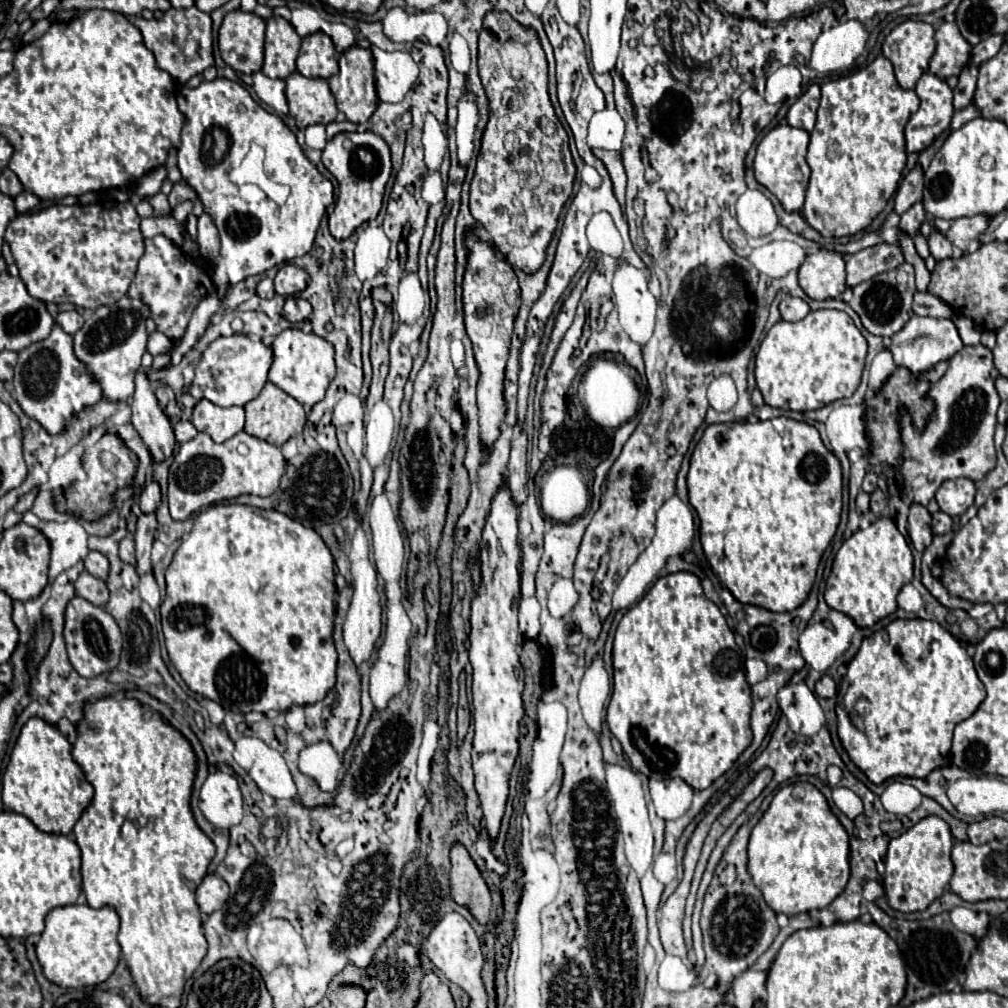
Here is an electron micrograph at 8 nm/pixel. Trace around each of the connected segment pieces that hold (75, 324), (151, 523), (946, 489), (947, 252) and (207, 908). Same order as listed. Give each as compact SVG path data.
M69 309L69 311L57 313L55 321L57 321L57 325L59 325L65 333L73 335L77 329L81 329L81 325L83 325L85 319L83 319L83 315L79 315L75 309Z
M143 513L137 519L137 529L135 529L135 545L137 545L137 571L147 573L151 571L151 543L155 539L155 513Z
M951 479L951 481L945 481L939 487L935 499L937 499L937 503L939 503L943 513L947 513L951 517L963 515L973 505L975 483L971 479Z
M931 225L931 235L929 235L929 251L931 255L941 261L941 259L947 259L951 257L951 243L945 235L941 235L941 231L937 231L933 225Z
M215 873L207 875L197 887L197 905L205 915L219 911L227 901L227 897L229 897L229 885Z

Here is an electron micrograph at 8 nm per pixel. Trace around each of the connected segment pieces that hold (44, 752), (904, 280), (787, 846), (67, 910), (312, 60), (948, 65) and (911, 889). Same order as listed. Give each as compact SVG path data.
M29 719L19 739L11 751L9 765L3 773L1 799L5 809L15 811L31 819L45 833L63 833L73 831L73 823L81 817L85 807L93 799L93 787L85 779L81 767L71 757L71 743L57 729L49 727L45 719Z
M901 263L901 267L875 275L873 279L853 287L853 299L849 301L849 305L859 315L867 331L879 337L891 337L893 333L901 331L901 327L913 317L911 311L913 293L915 293L915 269L909 263Z
M797 781L775 793L769 809L763 813L749 837L749 873L767 905L775 913L785 913L787 917L823 909L845 889L845 883L849 881L849 837L815 785Z
M85 905L57 907L47 915L45 931L35 947L43 973L49 981L61 987L89 987L103 983L117 967L121 947L117 943L119 915L113 907L93 909Z
M313 33L303 39L297 57L297 71L303 77L329 79L337 73L337 51L333 41L325 33Z
M941 23L935 31L937 49L929 61L929 73L937 75L939 79L947 79L951 75L959 75L961 69L969 63L971 45L959 33L955 23Z
M937 815L921 819L909 831L895 837L889 843L889 851L885 857L885 875L883 875L883 885L889 905L903 913L923 911L937 897L941 897L953 877L951 849L953 849L953 835L949 831L949 825Z

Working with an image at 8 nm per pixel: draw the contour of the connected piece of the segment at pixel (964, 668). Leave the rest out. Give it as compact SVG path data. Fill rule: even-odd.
M895 619L885 629L865 637L849 663L837 693L837 733L849 759L875 785L899 775L923 779L929 771L943 765L951 749L955 725L969 719L983 699L985 685L975 673L973 659L945 627L925 619Z

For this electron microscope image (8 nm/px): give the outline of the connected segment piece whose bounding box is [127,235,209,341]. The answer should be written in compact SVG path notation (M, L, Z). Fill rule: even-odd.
M155 235L151 239L145 239L145 255L139 259L135 279L127 295L141 299L149 307L151 319L155 321L157 329L171 341L179 341L185 335L195 307L209 295L209 283L205 271L191 259L187 259L171 239L167 239L165 235Z

